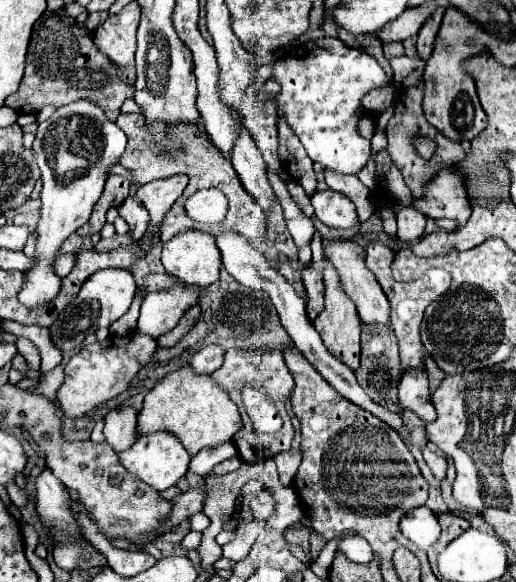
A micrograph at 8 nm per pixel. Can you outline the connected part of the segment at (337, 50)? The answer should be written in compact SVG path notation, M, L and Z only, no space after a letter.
M324 36L318 40L302 42L294 52L286 54L284 58L274 60L272 62L272 78L280 84L280 92L274 98L276 110L286 120L290 130L298 136L298 140L306 148L308 156L312 158L312 162L318 162L324 168L340 172L340 174L358 174L370 158L370 140L364 140L356 132L356 124L358 124L356 112L360 108L360 98L366 92L370 92L372 88L390 84L384 70L380 68L380 64L366 52L348 48L338 38Z

